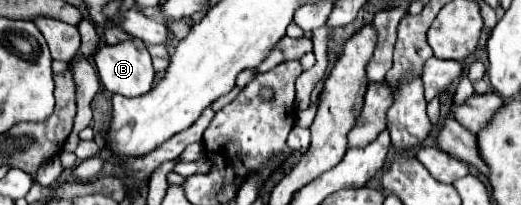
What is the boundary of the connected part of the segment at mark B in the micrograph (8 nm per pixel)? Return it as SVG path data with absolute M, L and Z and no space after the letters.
M128 39L118 45L104 45L94 53L94 63L98 69L98 77L110 93L120 93L124 97L138 97L152 89L154 69L150 61L150 53L140 39Z

